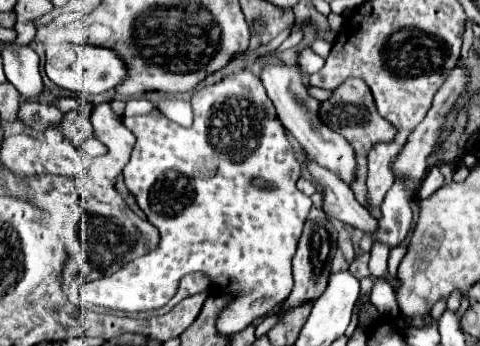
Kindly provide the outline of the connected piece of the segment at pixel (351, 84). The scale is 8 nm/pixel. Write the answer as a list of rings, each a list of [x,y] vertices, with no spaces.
[[[357,78],[345,80],[339,88],[333,90],[333,94],[331,94],[329,100],[321,102],[321,120],[329,128],[333,128],[341,136],[345,136],[349,140],[349,144],[353,146],[355,156],[357,156],[357,180],[353,180],[351,190],[353,190],[355,198],[361,204],[365,204],[367,202],[365,178],[367,178],[367,154],[369,154],[369,148],[373,148],[373,144],[393,140],[393,136],[397,134],[395,128],[393,128],[393,124],[389,124],[389,122],[385,122],[385,118],[381,118],[381,114],[375,108],[373,94],[371,94],[369,86],[363,80],[357,80]]]

